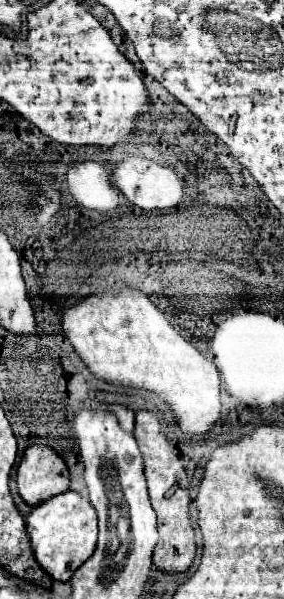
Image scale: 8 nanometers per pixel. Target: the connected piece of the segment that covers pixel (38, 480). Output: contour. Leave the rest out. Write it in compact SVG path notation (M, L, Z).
M28 446L16 468L16 490L28 506L66 492L70 474L64 460L48 446Z

